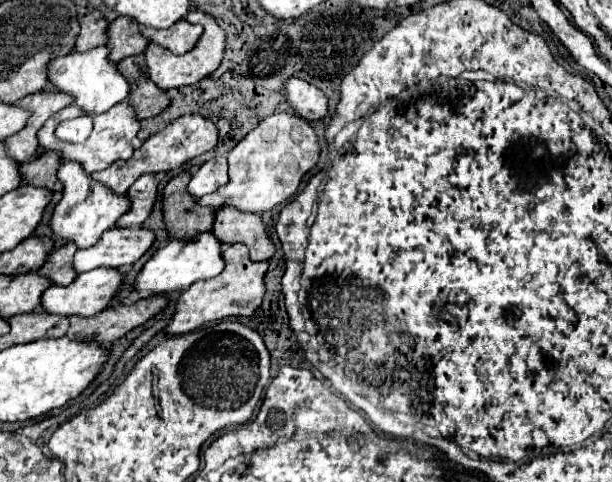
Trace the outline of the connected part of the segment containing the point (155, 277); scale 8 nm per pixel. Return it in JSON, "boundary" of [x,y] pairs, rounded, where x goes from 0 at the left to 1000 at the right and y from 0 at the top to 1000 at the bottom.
{"boundary":[[[330,481],[320,494],[310,498],[278,498],[271,510],[258,515],[258,523],[235,548],[222,577],[222,602],[252,602],[255,610],[271,610],[271,606],[297,606],[310,598],[324,581],[340,581],[346,573],[356,573],[366,560],[366,539],[363,539],[363,519],[359,519],[359,498],[346,481]]]}

